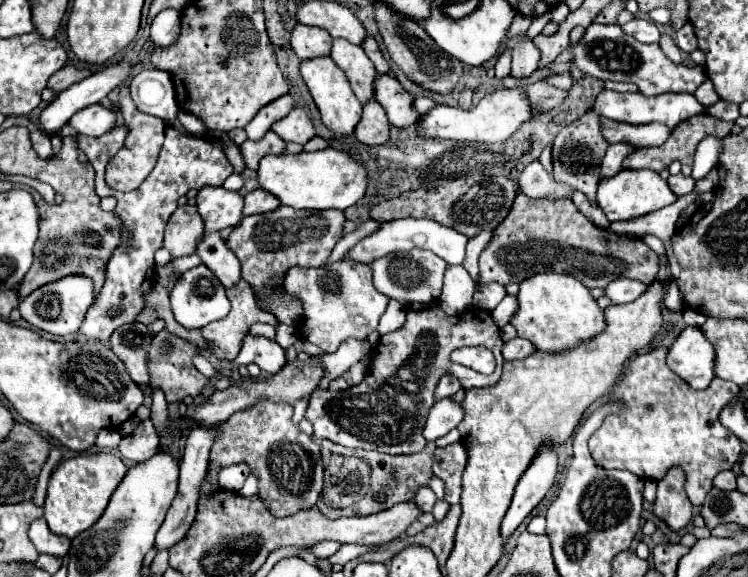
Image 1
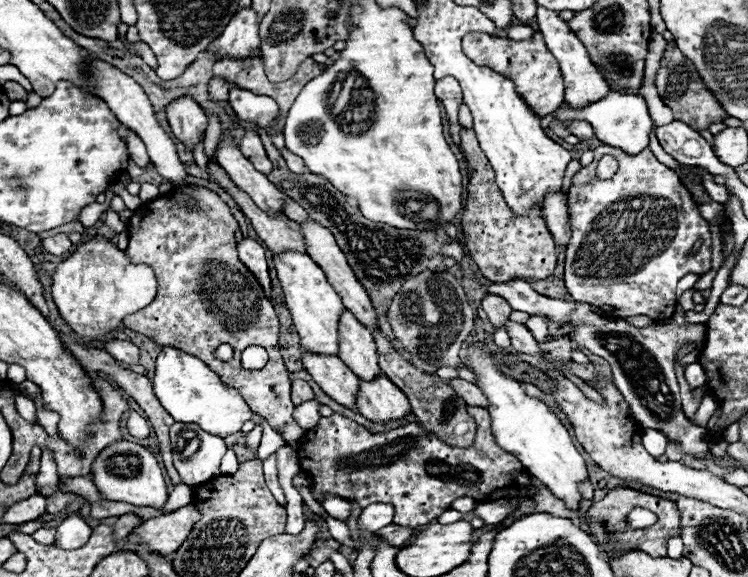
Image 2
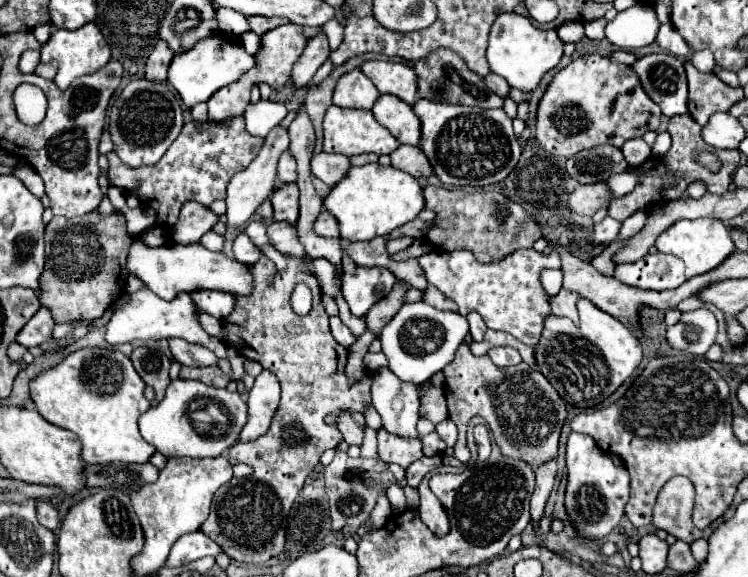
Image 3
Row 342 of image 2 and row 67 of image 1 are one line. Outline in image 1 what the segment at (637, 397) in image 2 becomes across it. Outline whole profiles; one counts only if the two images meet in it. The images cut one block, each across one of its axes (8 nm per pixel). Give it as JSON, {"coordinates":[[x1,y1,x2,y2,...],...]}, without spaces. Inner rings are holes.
{"coordinates":[[590,24,586,28,586,34,578,46,570,46,574,64,584,72,600,80,616,80,616,82,632,82,638,86,640,94,644,96,658,96,666,92,688,92,694,94,694,90,706,80,702,66,682,66,674,64,666,58,662,48,654,44,642,44,634,40,632,36,626,36,618,24,602,26,602,24]]}

